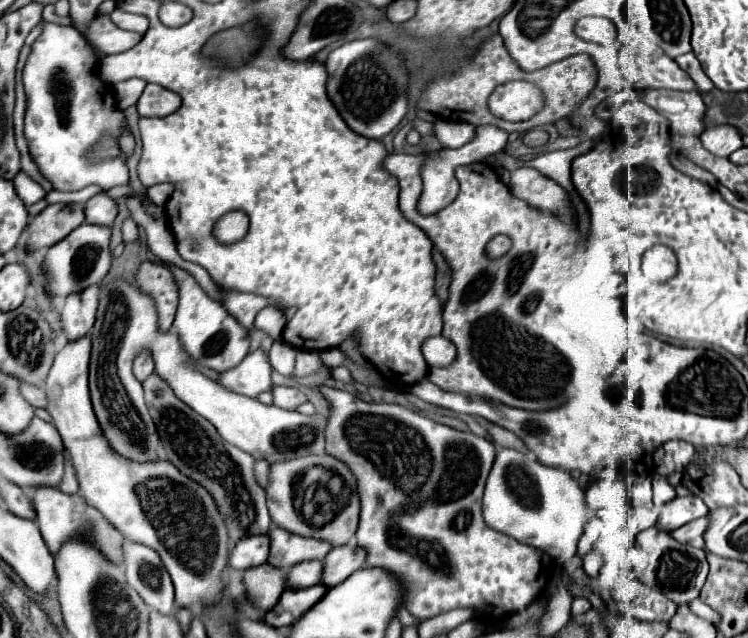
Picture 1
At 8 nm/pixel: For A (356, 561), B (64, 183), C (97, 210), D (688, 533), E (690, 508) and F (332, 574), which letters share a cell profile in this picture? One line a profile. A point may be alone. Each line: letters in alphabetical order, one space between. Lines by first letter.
A F
B
C
D
E

